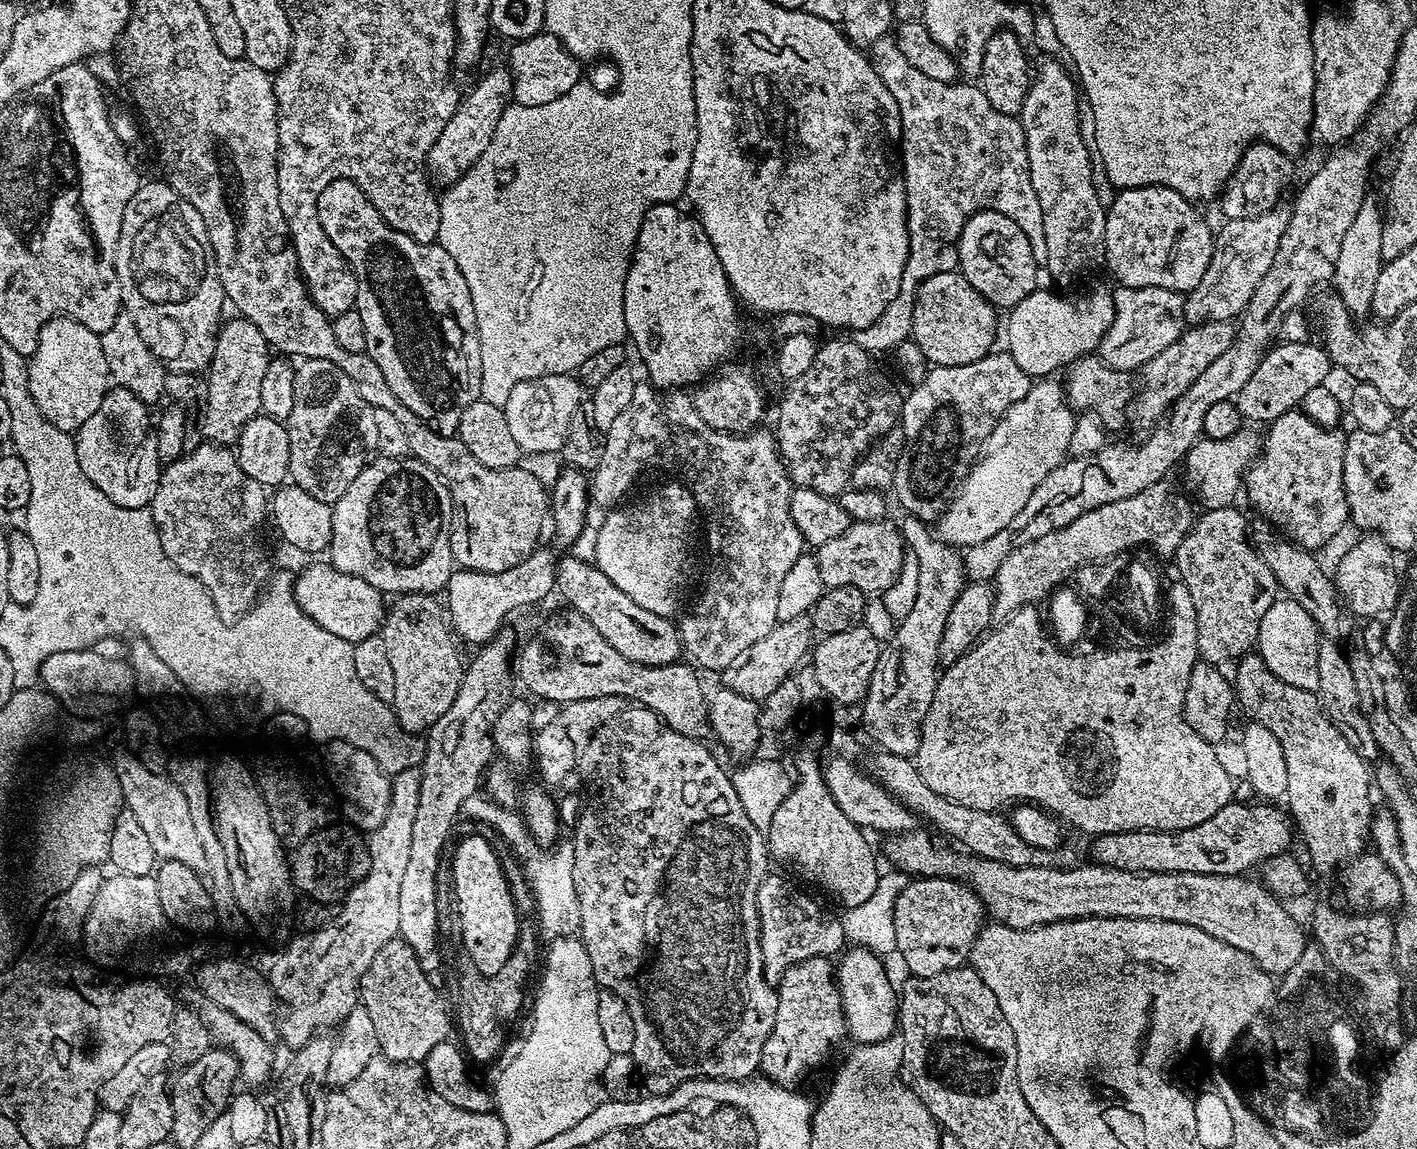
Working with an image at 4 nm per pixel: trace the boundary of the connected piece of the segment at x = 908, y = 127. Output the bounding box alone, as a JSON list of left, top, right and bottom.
[854,35,1046,354]

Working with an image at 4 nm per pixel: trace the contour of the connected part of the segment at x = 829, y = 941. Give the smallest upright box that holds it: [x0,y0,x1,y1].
[757,876,846,985]

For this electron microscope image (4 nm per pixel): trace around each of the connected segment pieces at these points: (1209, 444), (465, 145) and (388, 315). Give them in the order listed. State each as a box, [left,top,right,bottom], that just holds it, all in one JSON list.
[[1183,428,1262,509],[425,67,512,186],[316,180,482,434]]

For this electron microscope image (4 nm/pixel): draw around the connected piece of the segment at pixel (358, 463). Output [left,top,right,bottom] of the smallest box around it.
[284,356,378,504]

